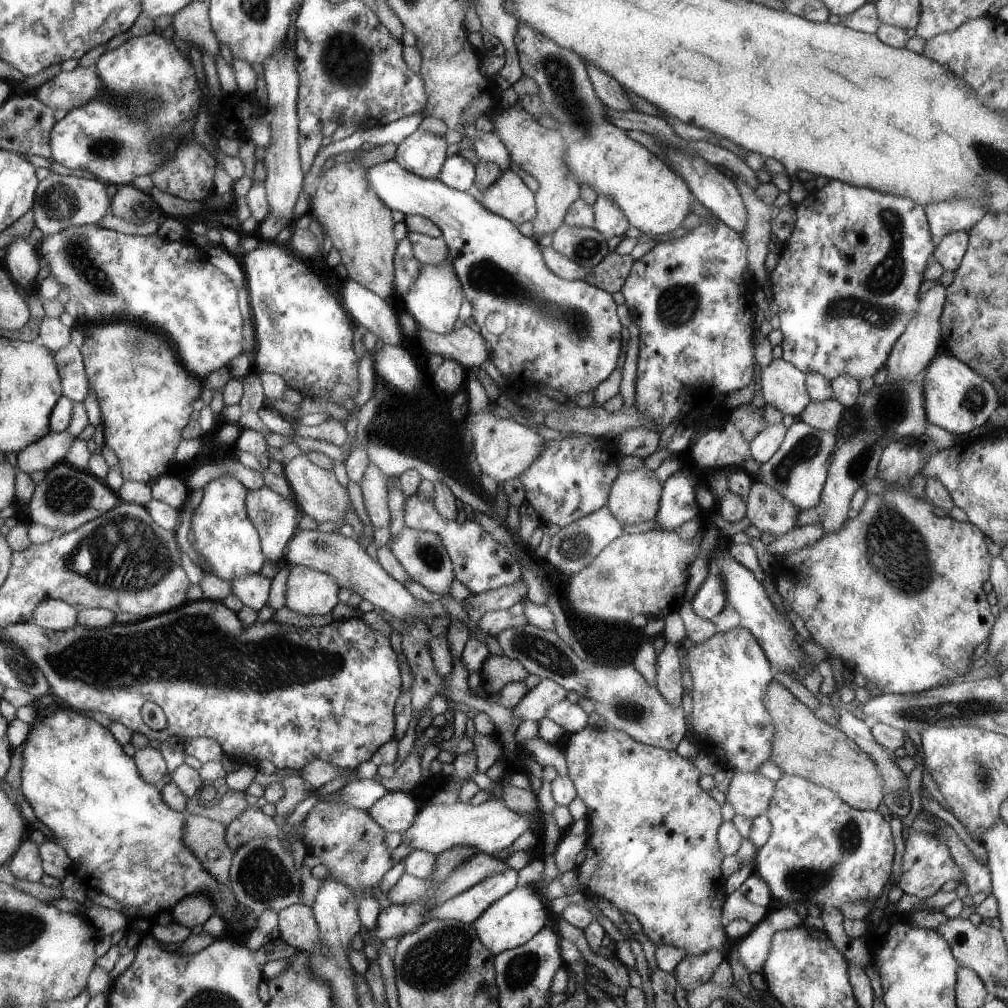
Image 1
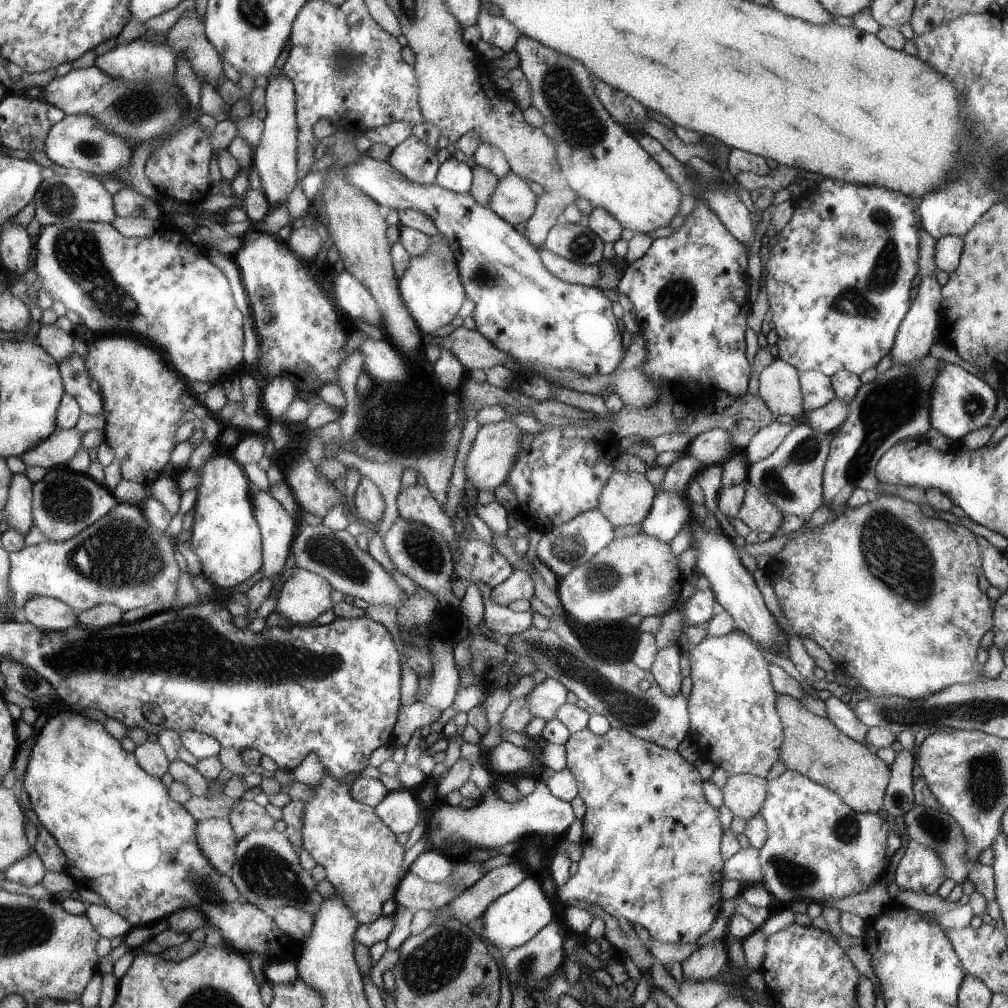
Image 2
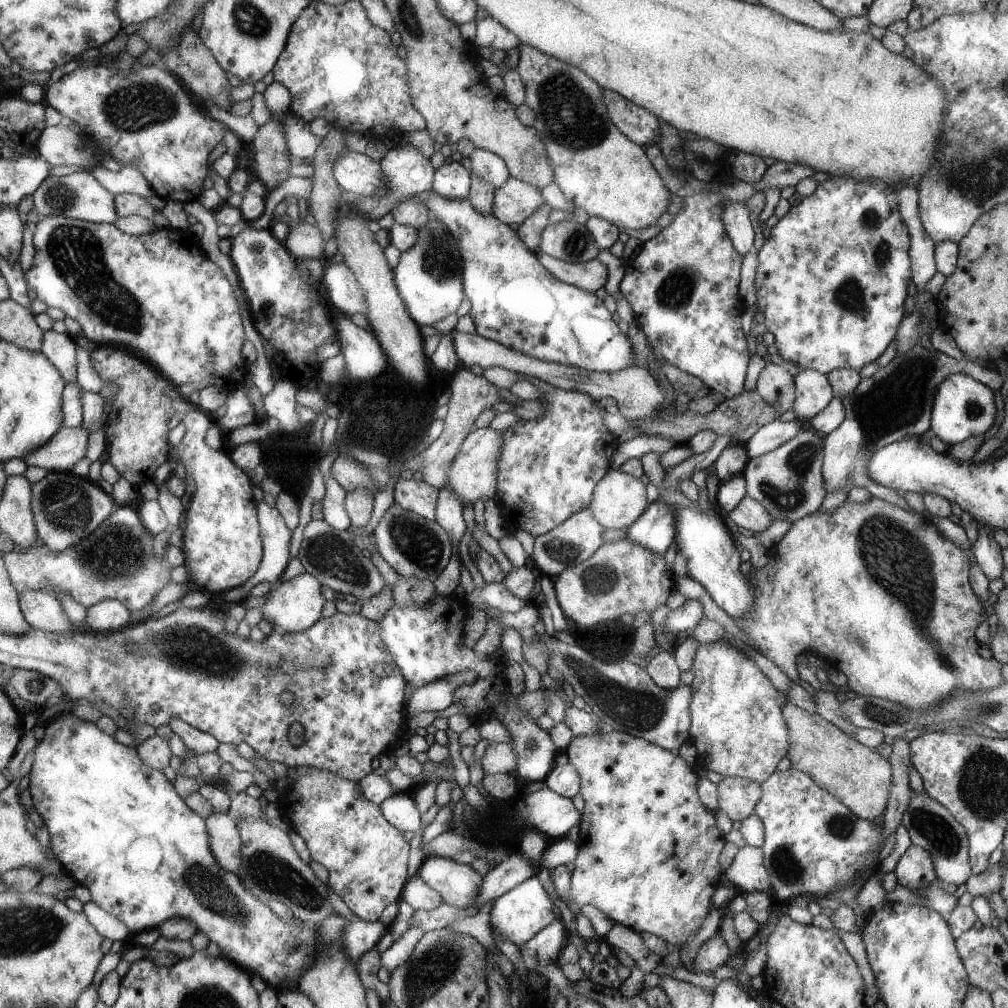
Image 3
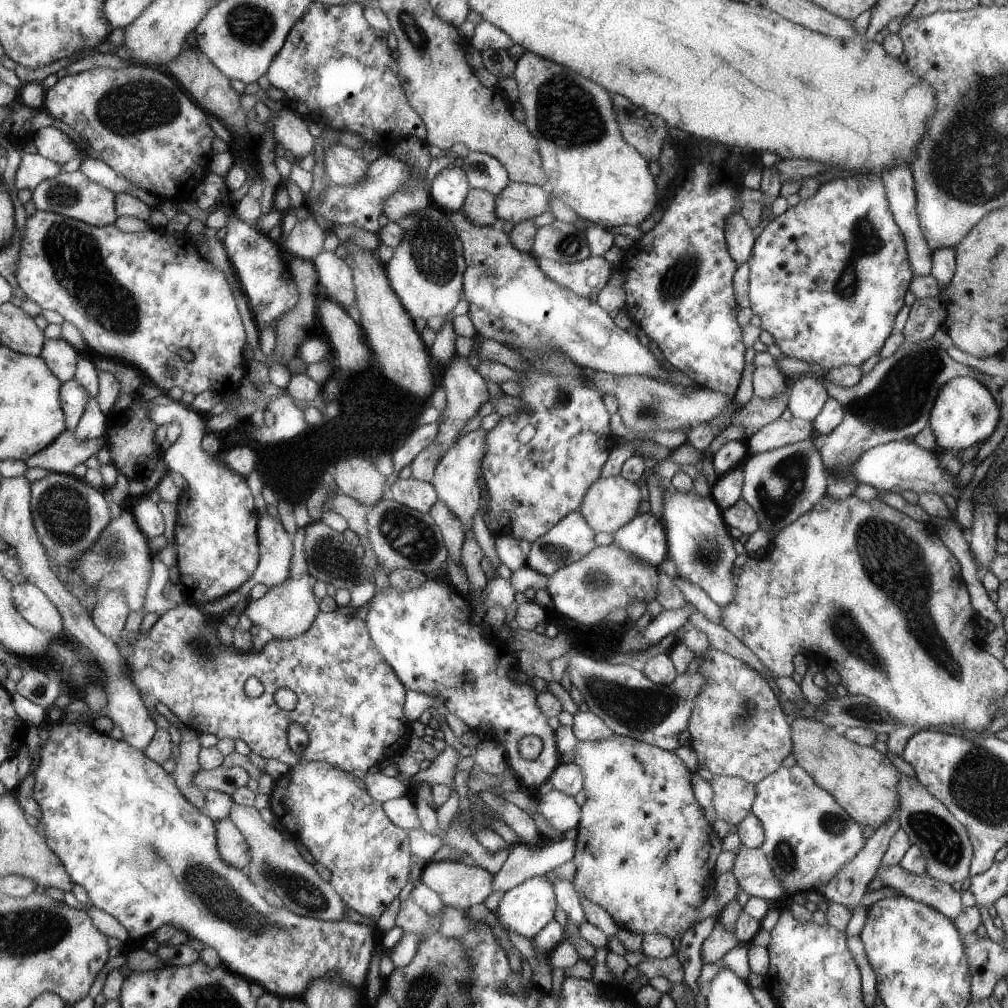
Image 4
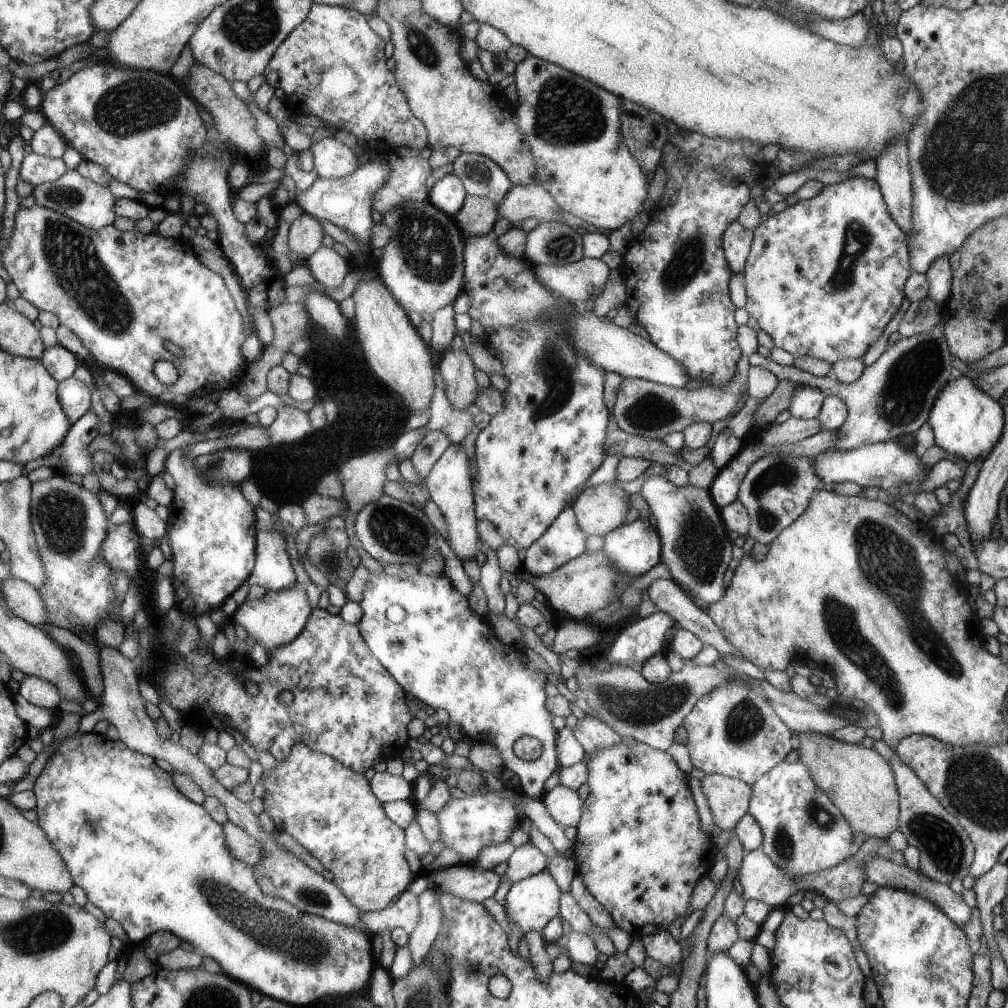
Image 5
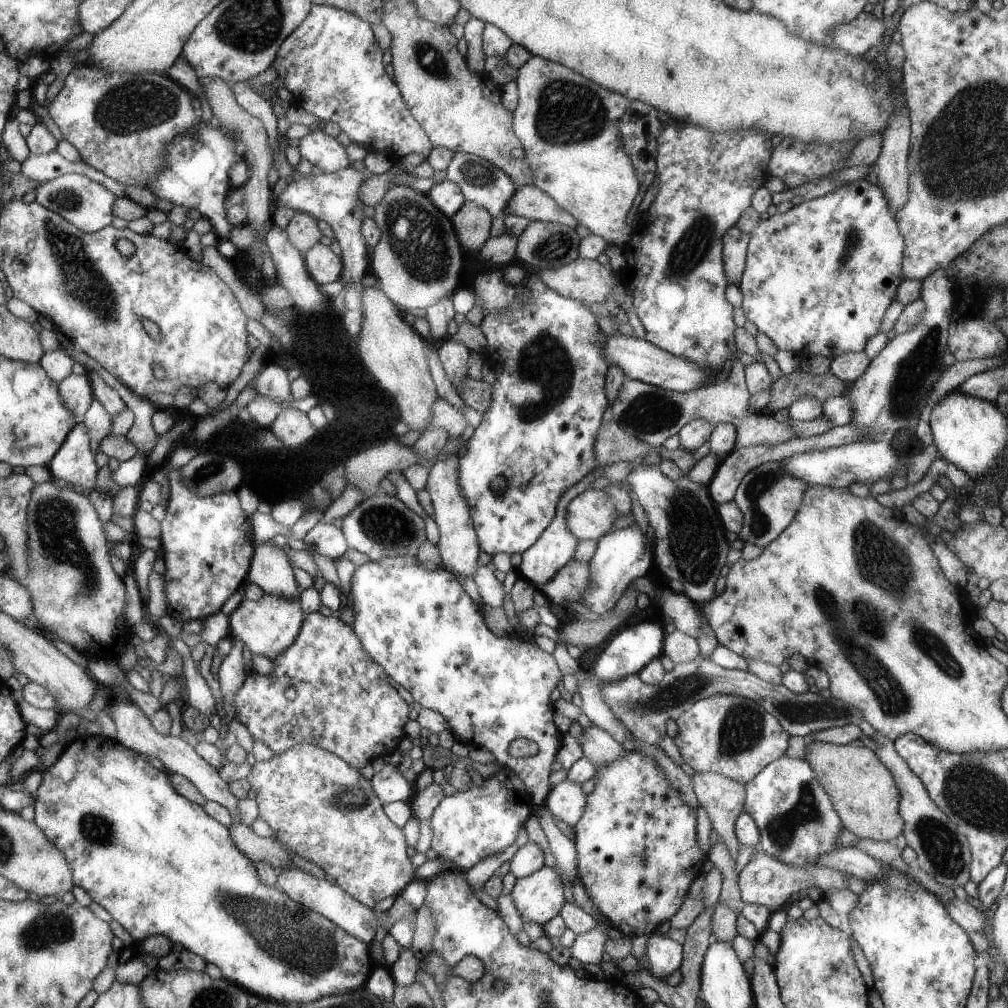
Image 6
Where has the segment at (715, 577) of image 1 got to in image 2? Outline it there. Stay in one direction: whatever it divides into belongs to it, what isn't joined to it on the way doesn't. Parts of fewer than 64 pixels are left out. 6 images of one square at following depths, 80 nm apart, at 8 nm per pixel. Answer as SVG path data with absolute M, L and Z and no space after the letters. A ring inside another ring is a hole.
M702 582L683 605L686 608L684 620L687 626L706 624L717 612L717 596L708 582Z

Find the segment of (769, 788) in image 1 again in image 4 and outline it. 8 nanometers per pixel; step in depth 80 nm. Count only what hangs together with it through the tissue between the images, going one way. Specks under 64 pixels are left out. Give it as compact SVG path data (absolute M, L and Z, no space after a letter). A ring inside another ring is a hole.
M715 775L709 783L714 790L713 805L717 817L737 825L752 814L752 806L757 798L755 784L726 775Z

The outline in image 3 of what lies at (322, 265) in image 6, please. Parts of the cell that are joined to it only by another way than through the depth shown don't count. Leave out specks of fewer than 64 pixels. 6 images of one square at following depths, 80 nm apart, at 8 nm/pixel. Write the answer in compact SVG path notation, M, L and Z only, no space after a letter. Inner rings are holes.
M331 260L323 273L321 282L328 290L328 298L338 312L351 317L352 314L367 314L367 300L356 274L346 264Z

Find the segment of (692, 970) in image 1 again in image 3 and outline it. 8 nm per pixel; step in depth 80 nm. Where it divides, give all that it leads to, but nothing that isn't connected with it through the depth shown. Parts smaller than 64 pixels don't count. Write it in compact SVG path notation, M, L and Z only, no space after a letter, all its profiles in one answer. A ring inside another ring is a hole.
M716 931L697 950L697 955L694 959L695 972L712 974L717 968L726 964L731 956L731 950L728 948L726 941L722 938L719 931Z

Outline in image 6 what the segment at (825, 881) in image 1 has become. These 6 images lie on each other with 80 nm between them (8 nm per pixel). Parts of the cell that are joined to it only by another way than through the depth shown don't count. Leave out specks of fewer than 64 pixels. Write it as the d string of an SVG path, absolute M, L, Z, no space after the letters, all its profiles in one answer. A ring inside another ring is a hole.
M782 754L780 758L770 762L760 774L754 776L754 779L745 785L745 812L752 816L760 830L760 844L756 846L758 851L784 864L796 868L813 868L820 854L839 848L838 838L844 826L833 808L830 796L816 780L814 770L805 759L789 758L786 754Z

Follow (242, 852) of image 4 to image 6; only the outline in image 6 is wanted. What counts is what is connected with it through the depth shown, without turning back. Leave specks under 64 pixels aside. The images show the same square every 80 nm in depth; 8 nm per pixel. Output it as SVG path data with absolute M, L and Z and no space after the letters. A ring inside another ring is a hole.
M233 824L228 828L232 842L240 852L244 852L254 863L265 861L276 872L284 868L292 868L292 857L287 850L274 838L261 838L251 827L244 824Z

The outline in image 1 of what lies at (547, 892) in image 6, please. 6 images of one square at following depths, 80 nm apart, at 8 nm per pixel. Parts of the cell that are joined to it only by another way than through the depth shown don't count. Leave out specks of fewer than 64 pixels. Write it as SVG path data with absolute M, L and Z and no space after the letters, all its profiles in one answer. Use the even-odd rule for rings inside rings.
M518 885L512 892L493 902L474 922L481 943L494 956L508 949L518 948L538 934L548 922L548 910L534 885Z

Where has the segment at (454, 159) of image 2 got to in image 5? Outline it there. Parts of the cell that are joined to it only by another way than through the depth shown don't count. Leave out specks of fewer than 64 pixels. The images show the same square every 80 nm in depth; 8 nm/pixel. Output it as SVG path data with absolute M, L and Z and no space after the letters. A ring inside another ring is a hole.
M448 174L436 181L428 194L429 202L449 216L455 216L465 205L468 194L460 177Z

